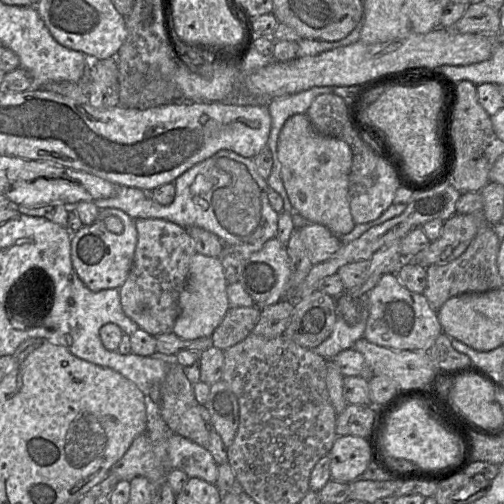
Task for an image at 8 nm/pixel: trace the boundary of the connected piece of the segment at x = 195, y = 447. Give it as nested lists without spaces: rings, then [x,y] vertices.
[[[172,433],[168,440],[170,469],[181,469],[189,477],[200,478],[214,484],[218,476],[218,464],[211,453],[197,443]]]

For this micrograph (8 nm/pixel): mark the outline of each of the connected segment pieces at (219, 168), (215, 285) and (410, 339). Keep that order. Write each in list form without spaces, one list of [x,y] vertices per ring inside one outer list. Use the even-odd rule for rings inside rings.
[[[331,86],[313,87],[296,94],[275,98],[269,102],[267,107],[271,116],[271,130],[267,145],[271,151],[273,164],[267,180],[258,173],[253,158],[222,149],[175,179],[175,198],[169,205],[161,205],[152,198],[150,192],[132,187],[120,187],[117,195],[98,199],[94,203],[99,209],[120,209],[133,219],[162,218],[184,228],[201,227],[217,235],[223,244],[232,246],[244,259],[248,258],[254,252],[259,251],[265,242],[277,235],[279,212],[275,211],[269,202],[270,187],[281,196],[284,211],[291,212],[295,228],[299,229],[312,223],[294,212],[288,198],[281,178],[281,165],[277,155],[278,137],[289,117],[295,114],[306,114],[317,96],[333,93],[333,89],[334,87]]]
[[[196,252],[191,258],[186,283],[179,296],[179,315],[172,332],[184,340],[211,336],[230,307],[227,285],[220,260]]]
[[[395,273],[384,274],[367,294],[369,315],[364,331],[367,341],[393,350],[428,351],[442,333],[437,311],[423,294],[404,287]]]

